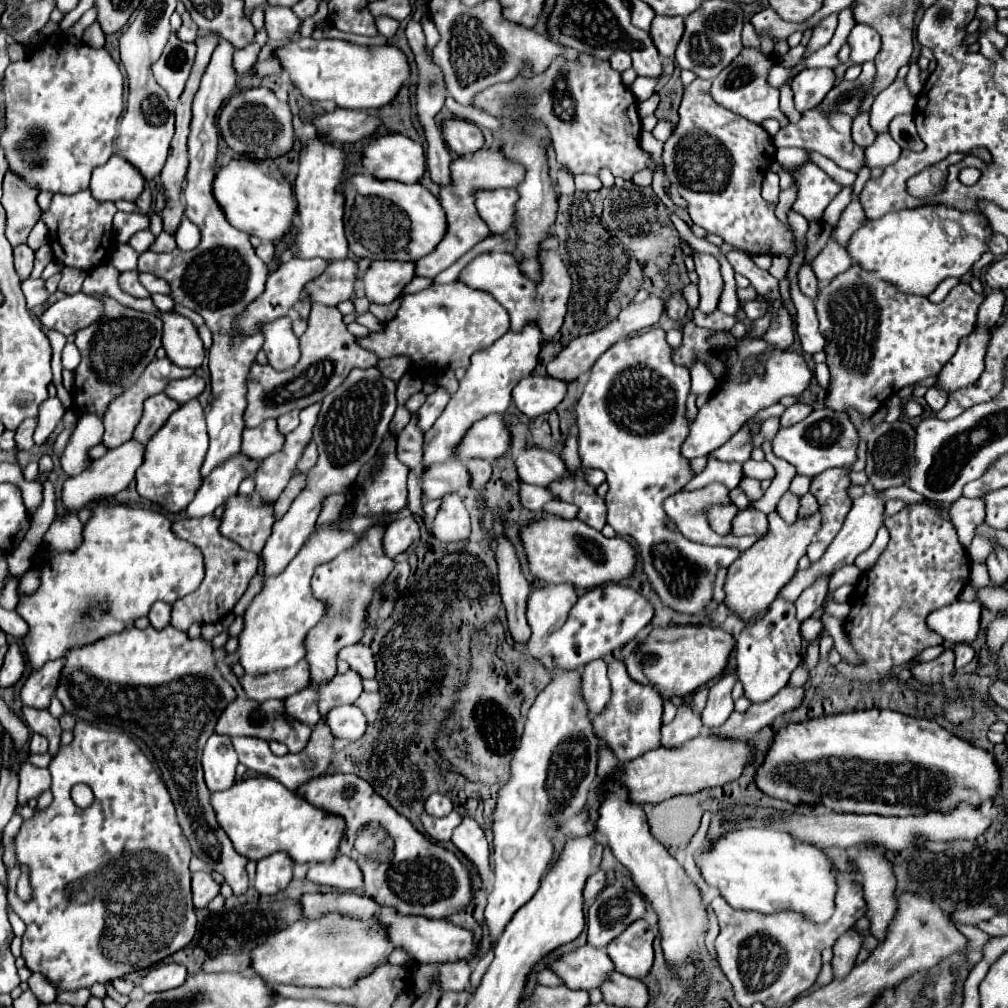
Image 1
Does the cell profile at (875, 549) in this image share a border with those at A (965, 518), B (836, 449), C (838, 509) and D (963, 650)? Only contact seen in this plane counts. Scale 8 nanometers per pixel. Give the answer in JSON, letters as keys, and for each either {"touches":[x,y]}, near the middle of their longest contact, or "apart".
{"A":"apart","B":"apart","C":"apart","D":"apart"}

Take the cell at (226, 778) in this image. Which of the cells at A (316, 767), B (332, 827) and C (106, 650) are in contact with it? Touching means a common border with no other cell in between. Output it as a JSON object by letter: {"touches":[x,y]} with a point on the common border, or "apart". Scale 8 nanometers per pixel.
{"A":{"touches":[234,750]},"B":{"touches":[223,790]},"C":{"touches":[201,764]}}

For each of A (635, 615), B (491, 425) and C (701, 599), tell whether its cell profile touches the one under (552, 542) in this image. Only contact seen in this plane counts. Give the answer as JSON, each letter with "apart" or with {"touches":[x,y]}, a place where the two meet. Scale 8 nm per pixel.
{"A":{"touches":[604,583]},"B":"apart","C":{"touches":[623,537]}}

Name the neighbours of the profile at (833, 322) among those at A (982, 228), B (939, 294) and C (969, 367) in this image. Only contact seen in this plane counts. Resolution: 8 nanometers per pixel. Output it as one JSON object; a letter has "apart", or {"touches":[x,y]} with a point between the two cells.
{"A":{"touches":[888,280]},"B":{"touches":[944,298]},"C":{"touches":[956,350]}}

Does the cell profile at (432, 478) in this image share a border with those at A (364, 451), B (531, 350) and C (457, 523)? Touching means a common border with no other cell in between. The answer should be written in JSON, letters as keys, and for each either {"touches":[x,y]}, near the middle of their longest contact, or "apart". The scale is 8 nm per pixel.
{"A":"apart","B":{"touches":[435,463]},"C":{"touches":[451,493]}}

